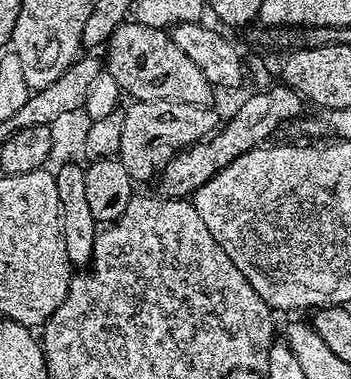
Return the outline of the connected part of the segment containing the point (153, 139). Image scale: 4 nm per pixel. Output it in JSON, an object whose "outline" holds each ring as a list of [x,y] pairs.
{"outline":[[[133,100],[130,106],[123,110],[121,123],[123,124],[123,140],[121,141],[121,153],[119,155],[123,168],[127,168],[127,176],[131,176],[134,183],[149,182],[158,177],[174,156],[181,150],[203,142],[218,129],[217,114],[209,106],[196,106],[195,104],[183,104],[171,100]]]}

